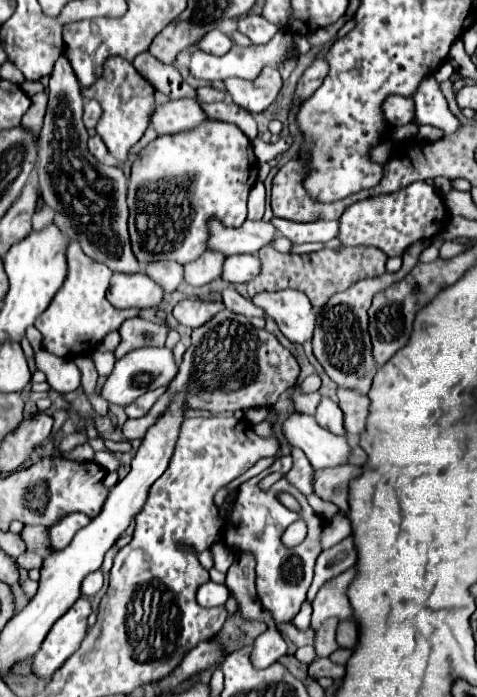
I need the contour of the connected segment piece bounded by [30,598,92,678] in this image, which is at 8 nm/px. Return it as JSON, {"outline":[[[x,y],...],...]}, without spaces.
{"outline":[[[78,598],[72,608],[56,620],[56,624],[52,626],[52,630],[48,632],[46,640],[42,642],[42,648],[36,656],[32,656],[32,674],[36,678],[50,678],[54,674],[54,670],[58,670],[78,648],[80,648],[80,642],[84,640],[84,634],[86,634],[86,628],[88,628],[88,622],[86,618],[90,616],[90,602],[86,598]]]}

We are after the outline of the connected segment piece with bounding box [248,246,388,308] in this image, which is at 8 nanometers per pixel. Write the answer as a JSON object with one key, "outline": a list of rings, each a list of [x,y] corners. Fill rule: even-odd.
{"outline":[[[270,246],[260,248],[258,258],[262,262],[262,270],[260,274],[248,282],[248,296],[252,298],[258,292],[272,292],[272,290],[284,290],[284,288],[292,288],[292,290],[300,290],[308,296],[308,300],[312,302],[314,308],[324,306],[324,302],[328,302],[328,298],[336,292],[346,290],[348,286],[352,286],[352,282],[358,282],[362,278],[374,278],[386,272],[384,264],[386,264],[386,254],[382,250],[376,248],[346,248],[340,246],[336,250],[328,250],[322,248],[318,252],[312,254],[300,254],[300,256],[292,256],[292,254],[282,254]]]}

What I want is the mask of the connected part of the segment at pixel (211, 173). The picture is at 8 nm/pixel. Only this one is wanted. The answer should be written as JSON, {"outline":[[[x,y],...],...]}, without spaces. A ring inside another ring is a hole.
{"outline":[[[204,120],[192,130],[178,134],[166,134],[154,138],[132,164],[132,176],[128,184],[128,208],[130,208],[130,240],[132,250],[144,268],[154,260],[174,260],[186,264],[196,260],[206,252],[208,228],[206,222],[210,216],[216,216],[224,226],[238,228],[246,220],[246,198],[256,182],[254,176],[254,152],[246,134],[236,126],[220,120]]]}

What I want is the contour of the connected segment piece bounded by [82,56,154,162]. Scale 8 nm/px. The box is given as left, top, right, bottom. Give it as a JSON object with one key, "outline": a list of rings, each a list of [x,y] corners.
{"outline":[[[110,56],[104,62],[104,74],[96,78],[96,82],[88,88],[82,88],[84,98],[94,98],[102,106],[102,116],[96,124],[96,132],[102,136],[104,144],[108,146],[110,154],[124,162],[128,158],[130,148],[144,136],[148,124],[150,124],[150,114],[154,110],[154,90],[152,84],[142,78],[142,74],[132,66],[132,62]]]}

